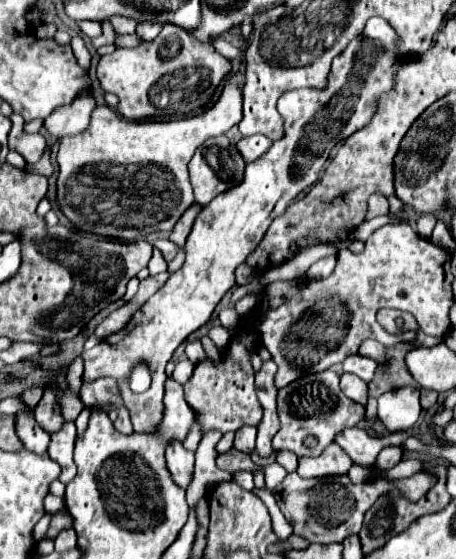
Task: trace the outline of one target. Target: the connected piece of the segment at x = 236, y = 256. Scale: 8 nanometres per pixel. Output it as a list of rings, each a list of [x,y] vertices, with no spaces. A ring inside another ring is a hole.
[[[371,17],[367,21],[367,31],[353,39],[349,47],[333,59],[329,87],[321,91],[293,89],[283,93],[277,101],[277,111],[285,119],[285,137],[275,141],[269,153],[257,163],[247,163],[245,181],[241,185],[217,195],[213,203],[199,211],[185,243],[187,257],[183,267],[171,273],[167,283],[141,305],[129,325],[83,353],[83,365],[91,367],[89,375],[85,373],[83,379],[115,377],[137,433],[157,431],[165,411],[165,365],[175,349],[209,321],[217,303],[235,285],[235,267],[255,251],[271,221],[285,213],[287,205],[319,179],[331,149],[369,123],[375,113],[377,97],[393,89],[393,73],[403,63],[395,57],[395,45],[397,33],[393,27],[381,17]],[[141,361],[149,363],[153,383],[147,393],[133,395],[129,389],[129,371]]]

